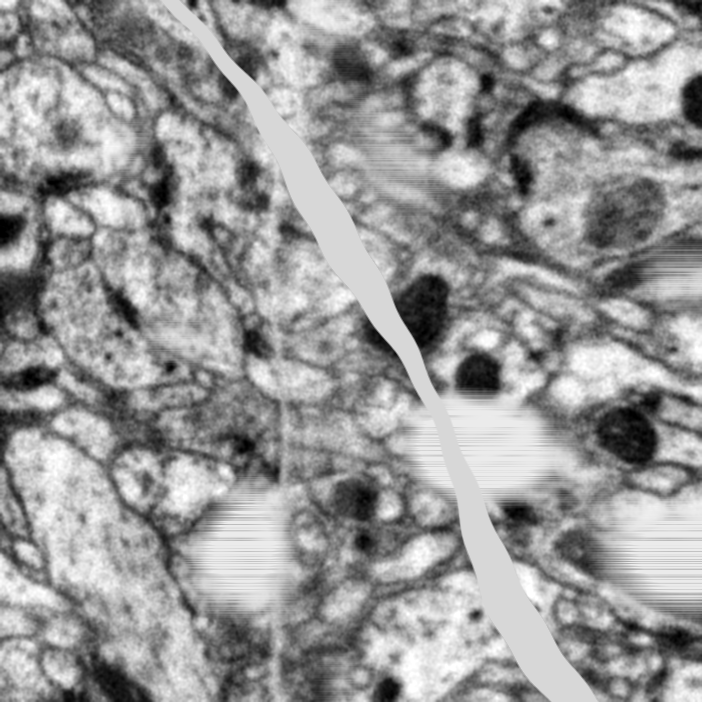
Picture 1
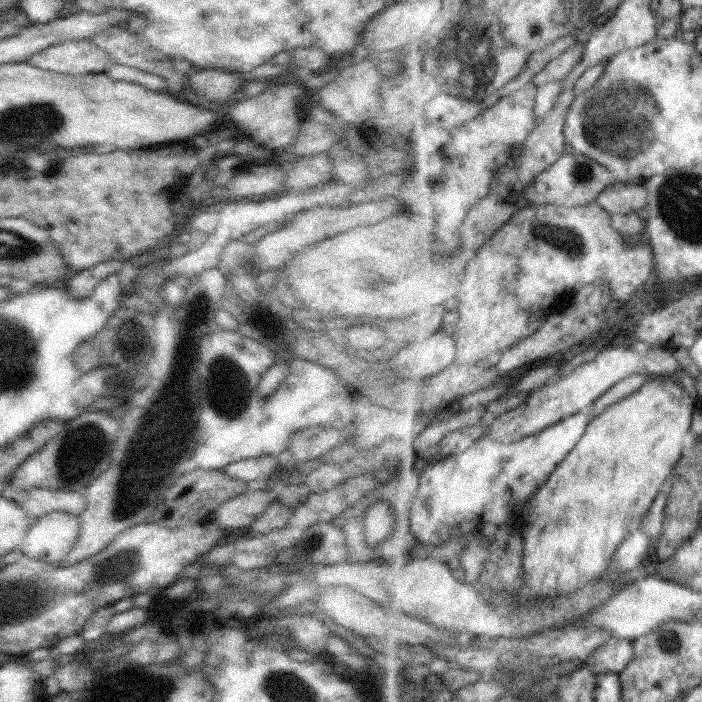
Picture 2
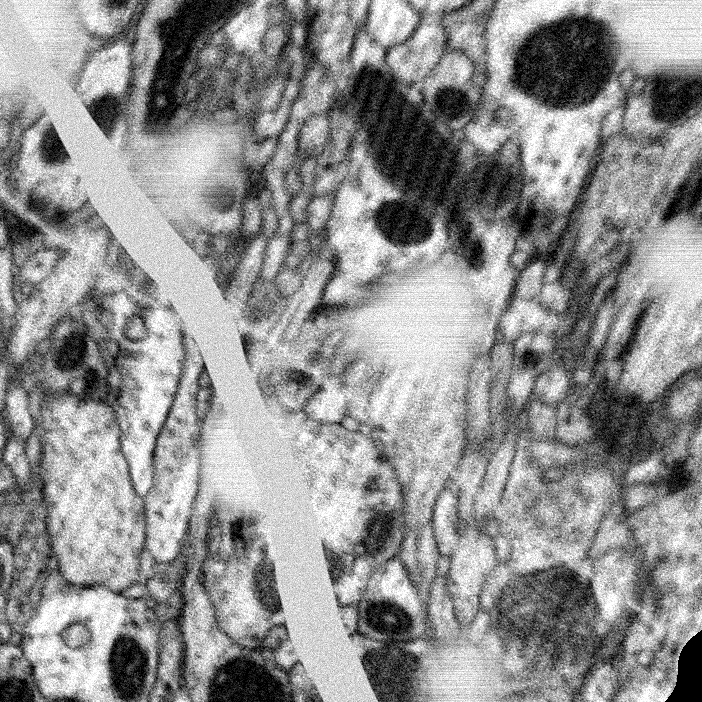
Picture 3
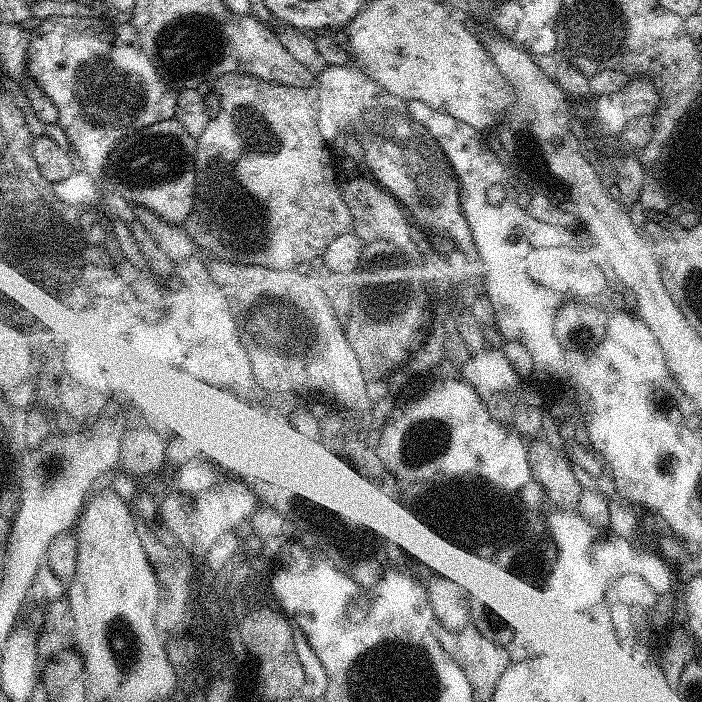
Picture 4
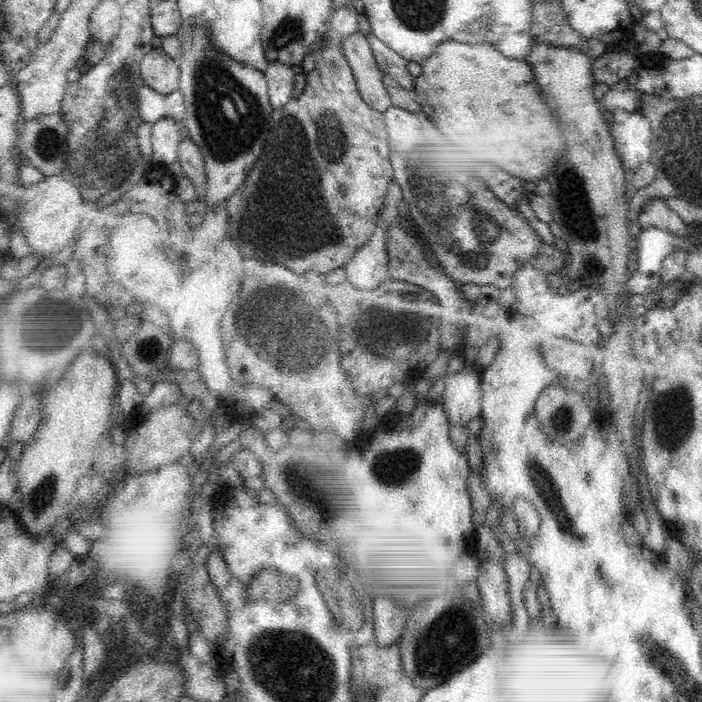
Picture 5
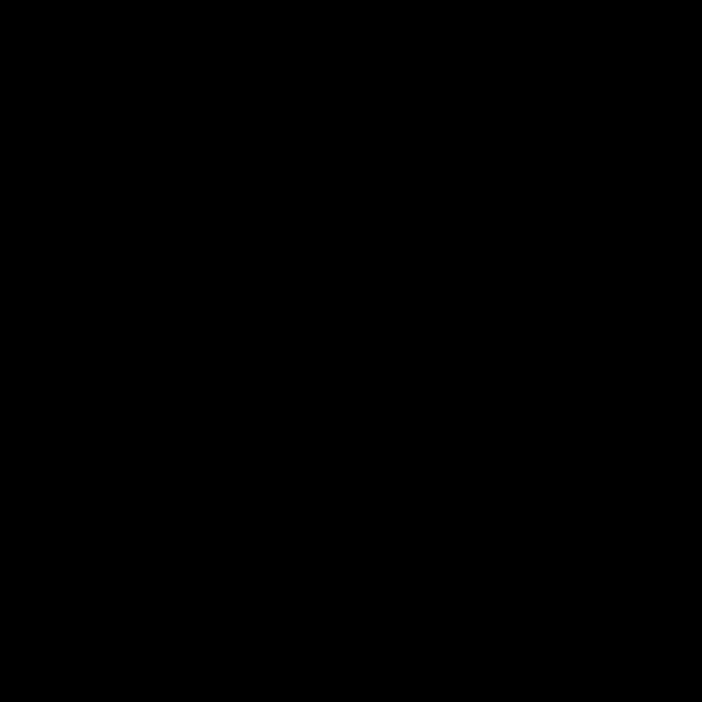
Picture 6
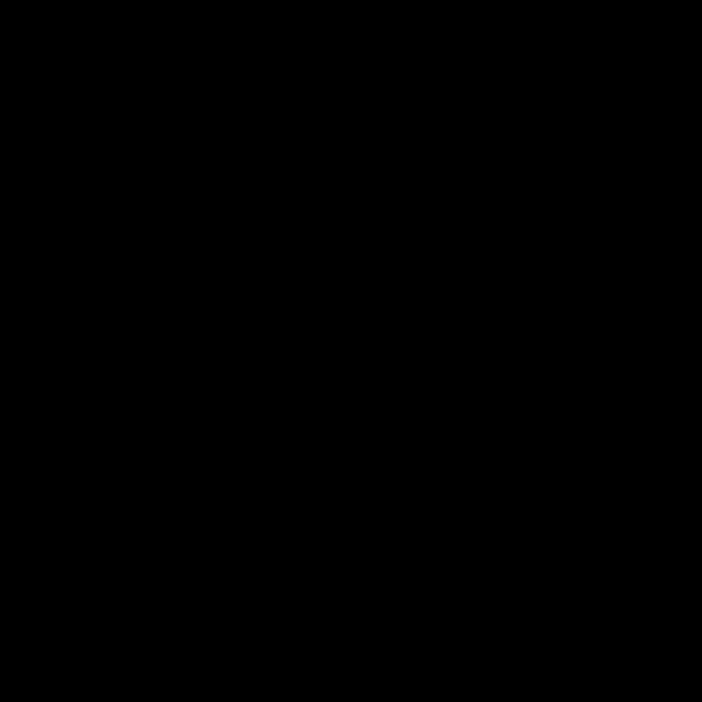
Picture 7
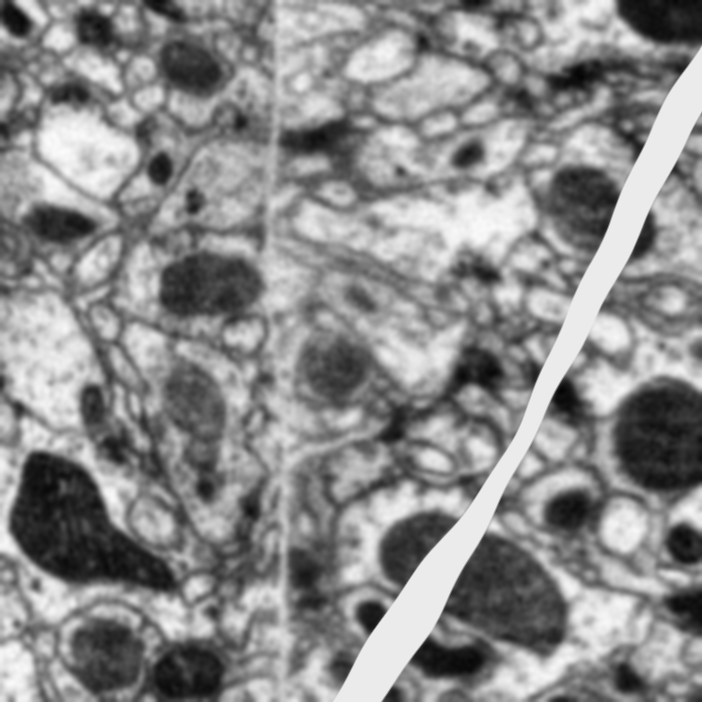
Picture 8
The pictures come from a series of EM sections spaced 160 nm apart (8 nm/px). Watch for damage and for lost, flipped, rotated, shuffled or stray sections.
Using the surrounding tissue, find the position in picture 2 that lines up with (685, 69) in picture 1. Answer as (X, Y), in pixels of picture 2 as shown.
(31, 91)

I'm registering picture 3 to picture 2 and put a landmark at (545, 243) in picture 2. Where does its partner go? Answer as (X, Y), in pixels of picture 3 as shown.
(350, 540)

